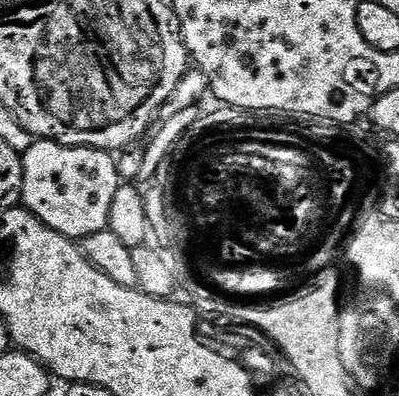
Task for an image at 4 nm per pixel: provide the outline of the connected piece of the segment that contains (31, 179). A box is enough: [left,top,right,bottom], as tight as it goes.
[21,138,123,241]

